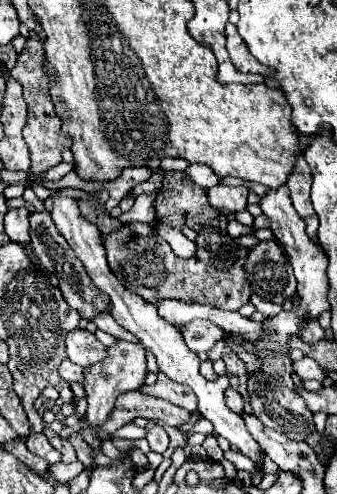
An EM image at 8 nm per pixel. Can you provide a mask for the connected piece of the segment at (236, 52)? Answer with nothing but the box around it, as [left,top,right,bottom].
[225,23,273,77]

